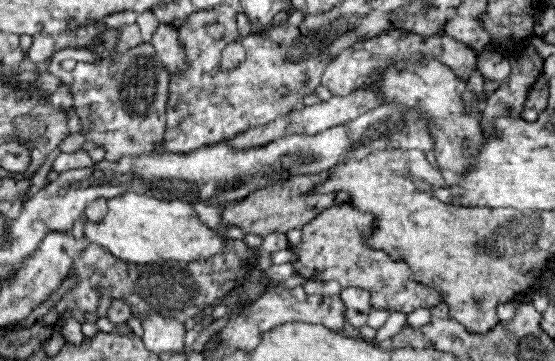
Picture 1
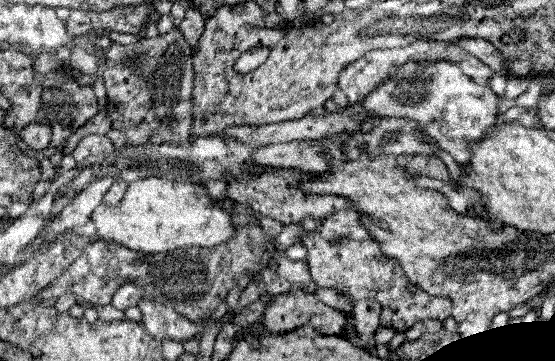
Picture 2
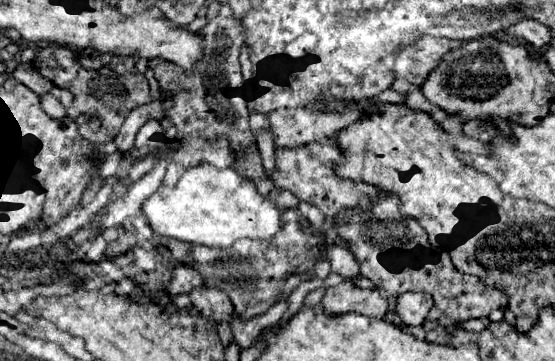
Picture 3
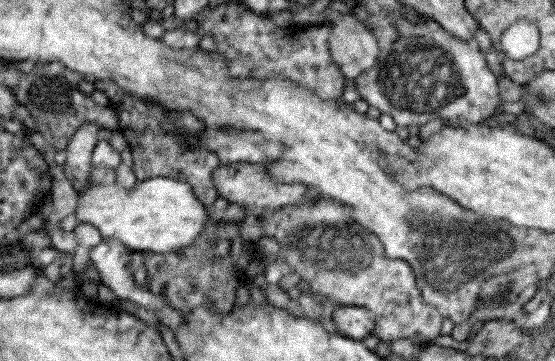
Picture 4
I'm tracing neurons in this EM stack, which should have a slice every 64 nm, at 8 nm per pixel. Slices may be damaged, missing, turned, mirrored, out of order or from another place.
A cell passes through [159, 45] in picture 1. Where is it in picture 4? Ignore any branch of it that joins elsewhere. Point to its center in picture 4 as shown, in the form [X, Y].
[191, 3]

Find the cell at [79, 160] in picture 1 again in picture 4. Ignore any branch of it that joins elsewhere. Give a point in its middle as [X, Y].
[104, 158]

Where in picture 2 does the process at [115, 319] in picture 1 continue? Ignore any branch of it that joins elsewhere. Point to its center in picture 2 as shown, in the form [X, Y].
[130, 296]

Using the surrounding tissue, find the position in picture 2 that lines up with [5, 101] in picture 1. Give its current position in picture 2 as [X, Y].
[39, 74]

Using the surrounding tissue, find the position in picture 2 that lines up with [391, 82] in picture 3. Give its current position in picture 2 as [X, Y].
[330, 96]

